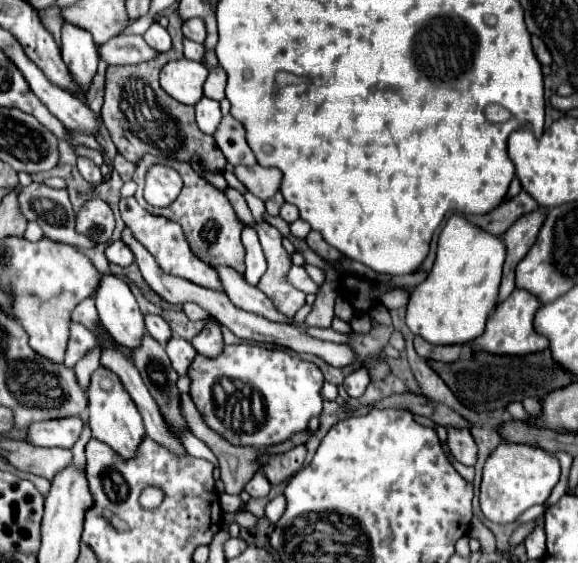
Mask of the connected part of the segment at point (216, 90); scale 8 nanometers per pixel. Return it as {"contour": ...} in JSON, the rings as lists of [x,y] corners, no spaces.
{"contour":[[[217,65],[217,67],[209,69],[209,77],[205,81],[205,95],[215,101],[225,99],[225,81],[227,81],[227,75],[225,75],[223,67]]]}

